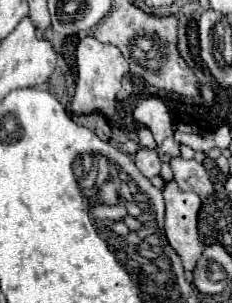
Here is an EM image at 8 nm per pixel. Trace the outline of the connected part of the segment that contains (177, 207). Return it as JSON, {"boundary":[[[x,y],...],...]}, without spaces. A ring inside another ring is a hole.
{"boundary":[[[168,181],[164,187],[166,201],[166,237],[174,251],[180,255],[186,271],[196,267],[204,251],[204,243],[198,235],[198,211],[200,197],[194,191],[182,191],[174,181]]]}

